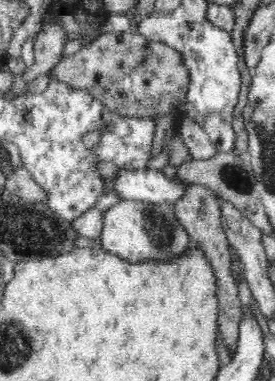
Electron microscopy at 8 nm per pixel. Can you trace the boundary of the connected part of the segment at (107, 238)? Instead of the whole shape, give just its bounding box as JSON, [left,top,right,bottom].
[99,199,190,261]

